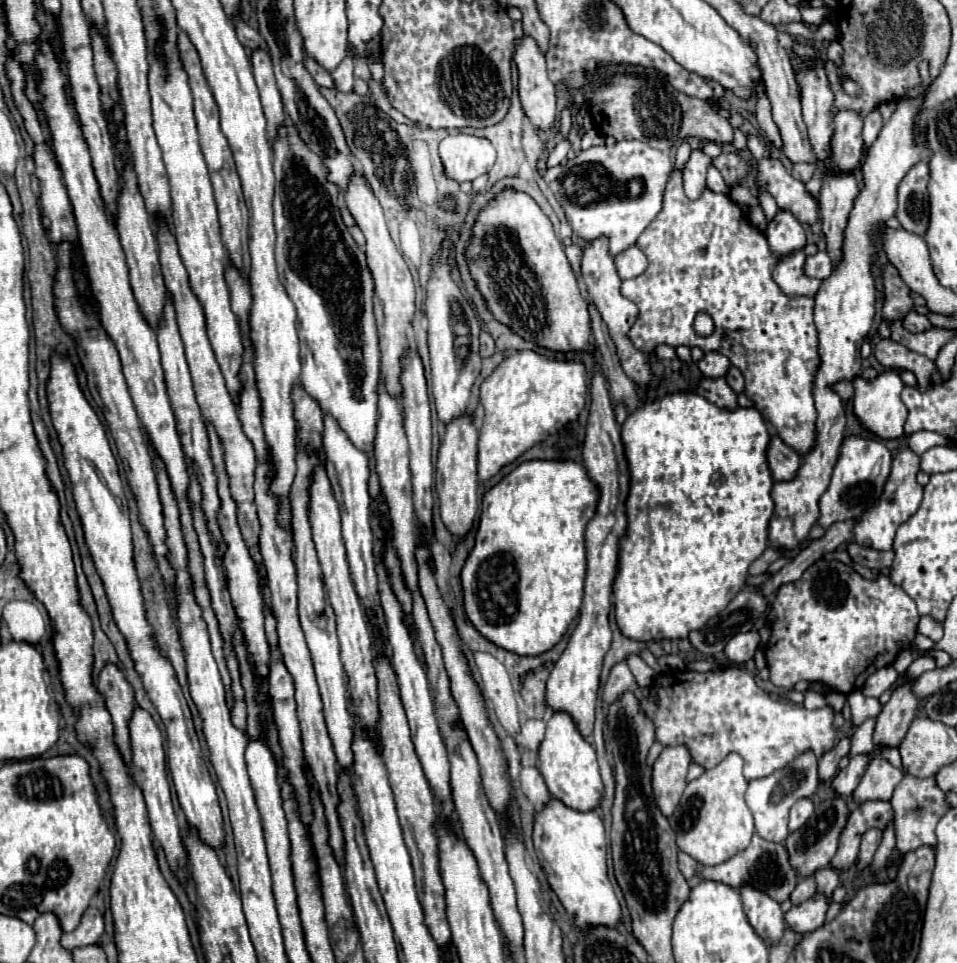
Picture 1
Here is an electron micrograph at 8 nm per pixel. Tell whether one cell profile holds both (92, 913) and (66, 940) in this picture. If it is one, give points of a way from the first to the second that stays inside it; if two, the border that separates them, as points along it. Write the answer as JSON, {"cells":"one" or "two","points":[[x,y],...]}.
{"cells":"one","points":[[75,942]]}

